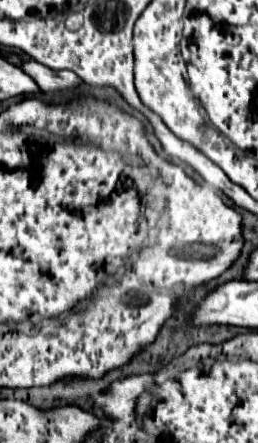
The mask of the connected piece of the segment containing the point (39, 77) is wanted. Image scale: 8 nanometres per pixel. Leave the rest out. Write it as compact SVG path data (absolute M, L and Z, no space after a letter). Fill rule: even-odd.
M34 59L24 61L20 67L22 71L26 71L26 75L30 75L36 81L40 91L46 95L54 95L60 91L74 91L82 83L78 75L74 75L72 71L54 71Z

